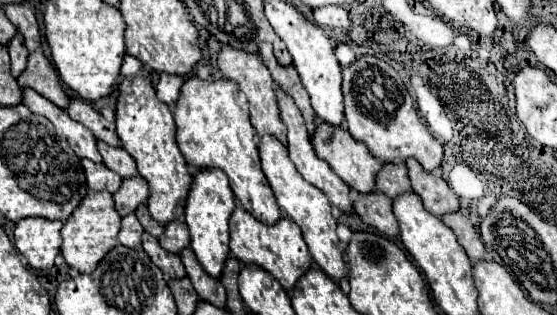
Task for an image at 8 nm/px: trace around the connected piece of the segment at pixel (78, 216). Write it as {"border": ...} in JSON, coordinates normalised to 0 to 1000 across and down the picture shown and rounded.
{"border":[[[160,606],[156,632],[149,632],[149,651],[135,663],[127,695],[120,695],[110,727],[110,752],[113,752],[110,810],[117,816],[124,848],[138,854],[142,867],[163,873],[178,841],[178,829],[192,810],[192,797],[199,797],[210,778],[214,727],[217,727],[217,683],[203,657],[203,619],[192,606],[185,613]]]}

